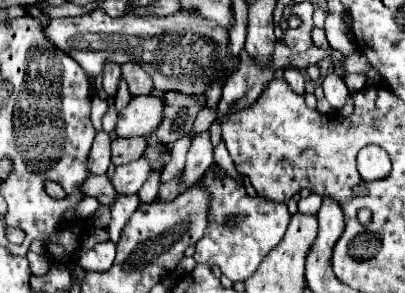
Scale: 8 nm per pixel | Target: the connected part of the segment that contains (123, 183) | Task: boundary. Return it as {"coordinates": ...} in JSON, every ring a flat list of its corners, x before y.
{"coordinates":[[142,156,140,160,118,166,116,174,112,178,112,184,118,190,118,194,136,194,142,188,142,184,146,182,146,178,152,174,152,170,154,168,152,168,150,160]]}

